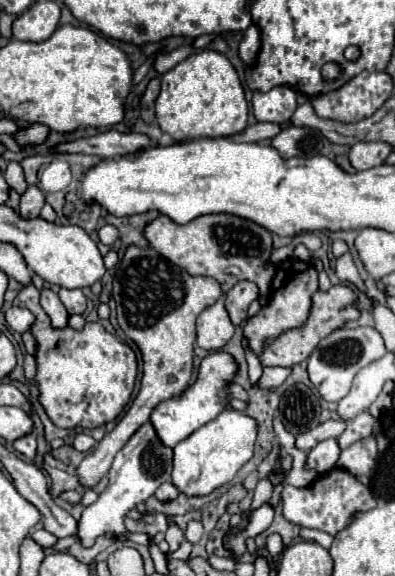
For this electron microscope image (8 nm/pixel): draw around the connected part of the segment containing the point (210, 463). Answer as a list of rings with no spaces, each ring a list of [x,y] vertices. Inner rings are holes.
[[[223,410],[215,420],[195,430],[187,440],[173,448],[173,484],[185,496],[207,496],[223,484],[231,482],[245,462],[253,456],[257,438],[257,422],[243,412]]]

